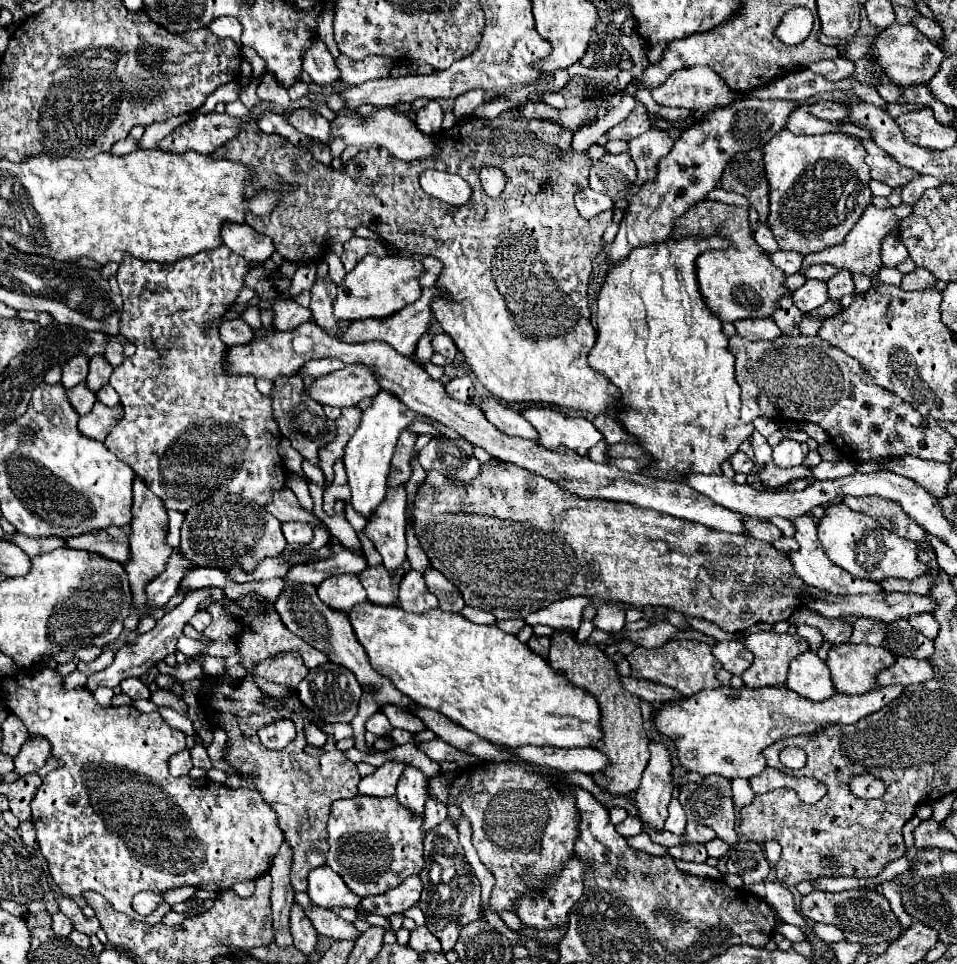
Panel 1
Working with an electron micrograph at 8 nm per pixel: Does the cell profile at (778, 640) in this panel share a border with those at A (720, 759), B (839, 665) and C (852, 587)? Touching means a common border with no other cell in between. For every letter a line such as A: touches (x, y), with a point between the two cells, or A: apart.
A: touches (763, 686)
B: apart
C: apart

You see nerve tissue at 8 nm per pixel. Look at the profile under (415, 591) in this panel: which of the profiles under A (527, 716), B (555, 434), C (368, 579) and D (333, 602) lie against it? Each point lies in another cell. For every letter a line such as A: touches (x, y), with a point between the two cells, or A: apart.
A: touches (415, 613)
B: apart
C: touches (397, 590)
D: apart

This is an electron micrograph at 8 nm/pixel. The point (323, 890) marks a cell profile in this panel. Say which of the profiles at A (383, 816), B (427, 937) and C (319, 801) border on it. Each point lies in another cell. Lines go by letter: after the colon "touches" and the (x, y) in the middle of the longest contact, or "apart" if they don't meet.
A: touches (343, 881)
B: apart
C: touches (309, 872)

